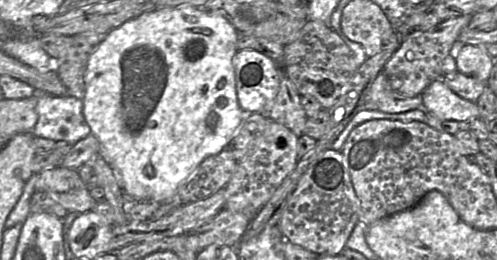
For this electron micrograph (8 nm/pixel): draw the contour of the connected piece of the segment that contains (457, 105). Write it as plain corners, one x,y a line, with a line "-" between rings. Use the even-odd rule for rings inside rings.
441,79
432,82
421,94
422,107
441,120
467,122
479,117
477,102
455,94

